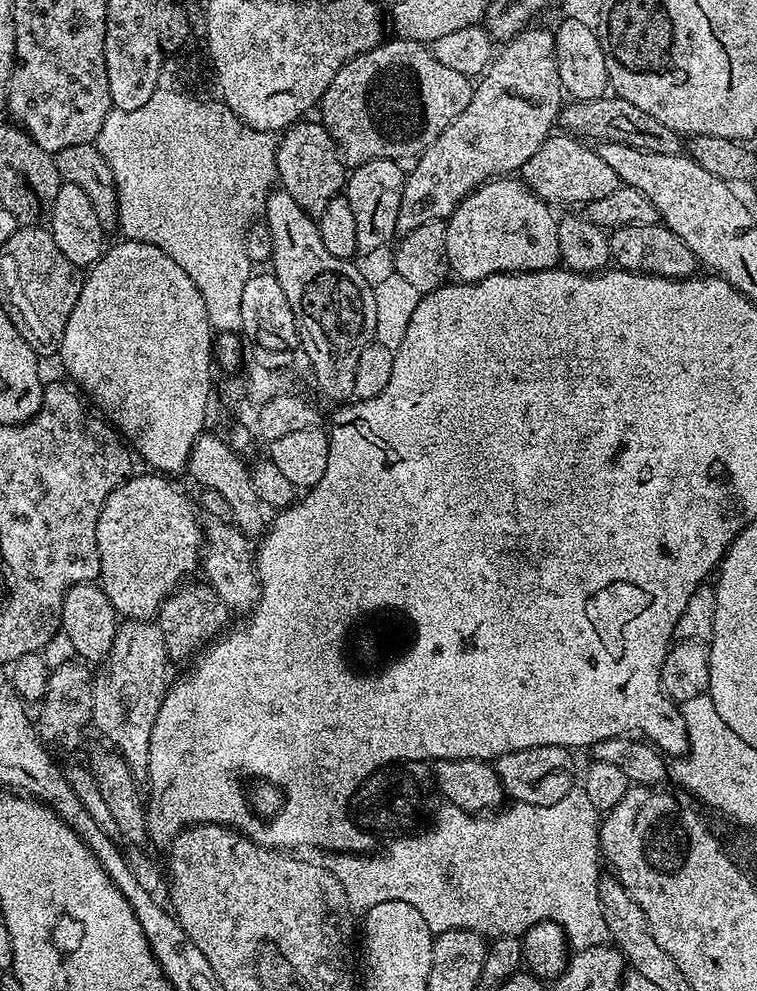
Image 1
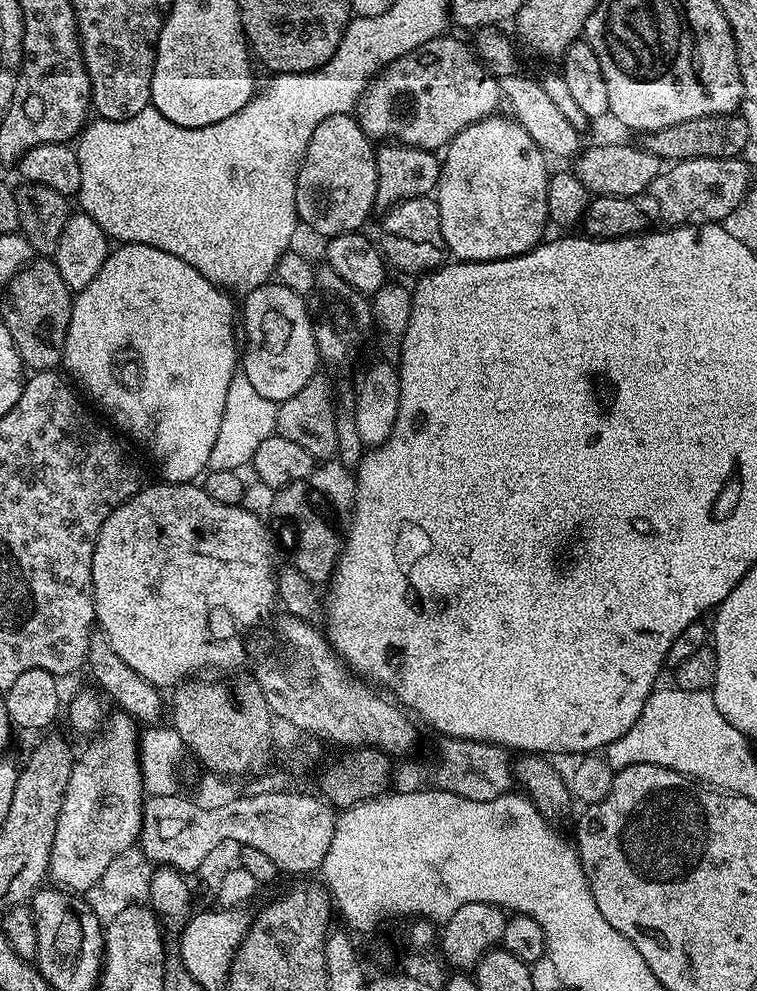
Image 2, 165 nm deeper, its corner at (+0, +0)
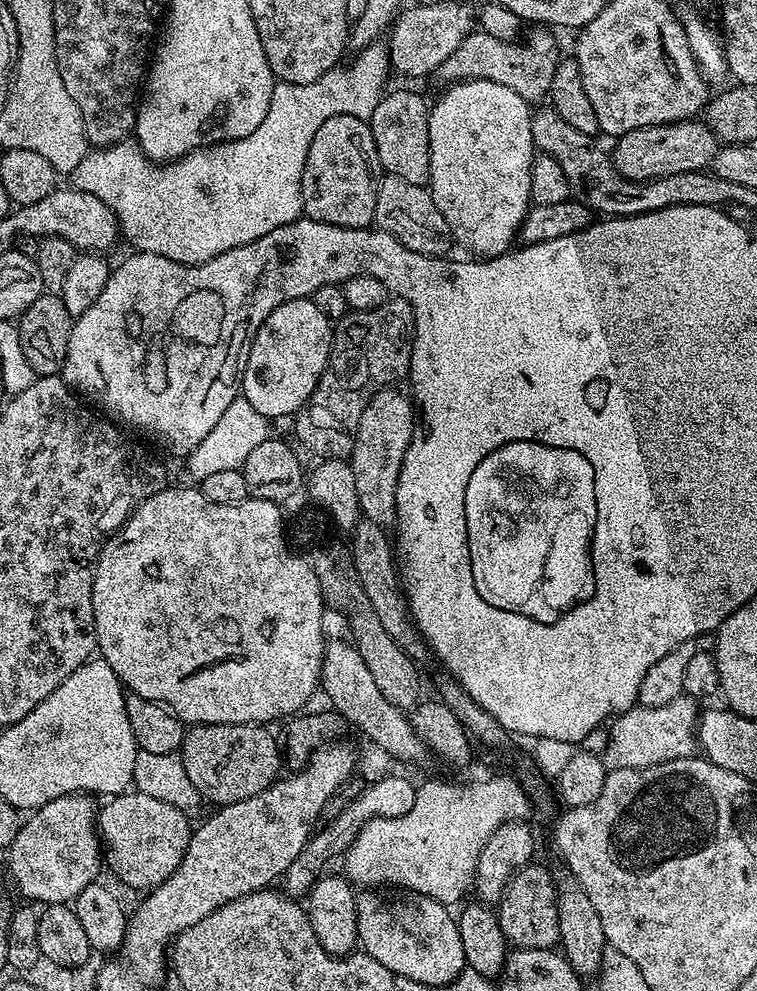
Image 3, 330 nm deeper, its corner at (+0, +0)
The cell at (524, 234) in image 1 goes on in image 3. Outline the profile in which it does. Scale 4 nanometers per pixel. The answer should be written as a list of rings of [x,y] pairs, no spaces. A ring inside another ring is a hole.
[[[462,80],[452,82],[447,85],[444,96],[440,96],[431,105],[428,113],[428,125],[430,126],[430,178],[428,184],[434,198],[434,206],[442,210],[442,218],[446,218],[446,226],[450,226],[450,234],[457,245],[461,244],[464,248],[469,248],[471,255],[476,258],[491,258],[501,256],[509,251],[517,243],[518,233],[522,222],[526,218],[529,207],[532,204],[532,195],[530,194],[530,170],[534,159],[534,145],[531,136],[531,122],[534,115],[529,101],[522,98],[510,86],[498,86],[498,82],[489,80]]]

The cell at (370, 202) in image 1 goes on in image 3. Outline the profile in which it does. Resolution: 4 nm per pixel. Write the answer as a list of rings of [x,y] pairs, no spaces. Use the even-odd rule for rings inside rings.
[[[400,88],[397,92],[385,91],[383,98],[374,106],[374,114],[370,127],[374,134],[376,153],[380,159],[380,167],[387,175],[406,178],[406,182],[428,184],[430,178],[430,126],[428,125],[429,101],[424,101],[416,92],[408,88]]]

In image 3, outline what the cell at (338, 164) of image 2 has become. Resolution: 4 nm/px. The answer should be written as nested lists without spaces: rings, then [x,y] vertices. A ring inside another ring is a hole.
[[[353,116],[326,118],[326,122],[322,122],[318,134],[314,134],[314,142],[310,142],[308,153],[306,154],[306,166],[302,170],[302,202],[304,203],[304,216],[309,220],[326,222],[334,226],[346,226],[347,228],[369,227],[376,218],[376,185],[378,183],[378,175],[376,176],[376,172],[379,173],[380,171],[380,159],[376,153],[376,143],[374,142],[374,134],[372,133],[369,121],[359,120]]]

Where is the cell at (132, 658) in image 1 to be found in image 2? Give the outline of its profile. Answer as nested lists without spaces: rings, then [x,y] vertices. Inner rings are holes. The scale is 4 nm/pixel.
[[[119,710],[113,711],[103,721],[102,727],[99,729],[98,734],[91,737],[92,740],[85,748],[84,753],[75,757],[72,769],[70,770],[70,782],[66,782],[66,794],[62,798],[62,810],[58,814],[58,826],[54,830],[54,842],[52,843],[52,862],[50,865],[50,876],[61,889],[67,890],[69,893],[85,894],[90,890],[95,883],[100,882],[103,874],[106,871],[107,866],[114,858],[118,858],[123,851],[133,847],[140,839],[140,827],[142,826],[142,818],[144,817],[144,802],[146,799],[146,793],[143,786],[143,772],[140,769],[140,754],[139,754],[139,742],[141,733],[138,731],[138,725],[131,716],[127,716],[125,712]]]

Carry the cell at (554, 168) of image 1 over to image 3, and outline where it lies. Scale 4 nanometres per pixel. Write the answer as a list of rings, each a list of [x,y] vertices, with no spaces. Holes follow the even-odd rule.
[[[703,119],[679,120],[673,124],[658,126],[642,126],[638,130],[630,130],[615,141],[616,149],[610,152],[612,164],[617,171],[628,180],[652,180],[666,178],[667,175],[685,174],[687,171],[703,172],[711,165],[722,145],[716,135],[708,129]]]

